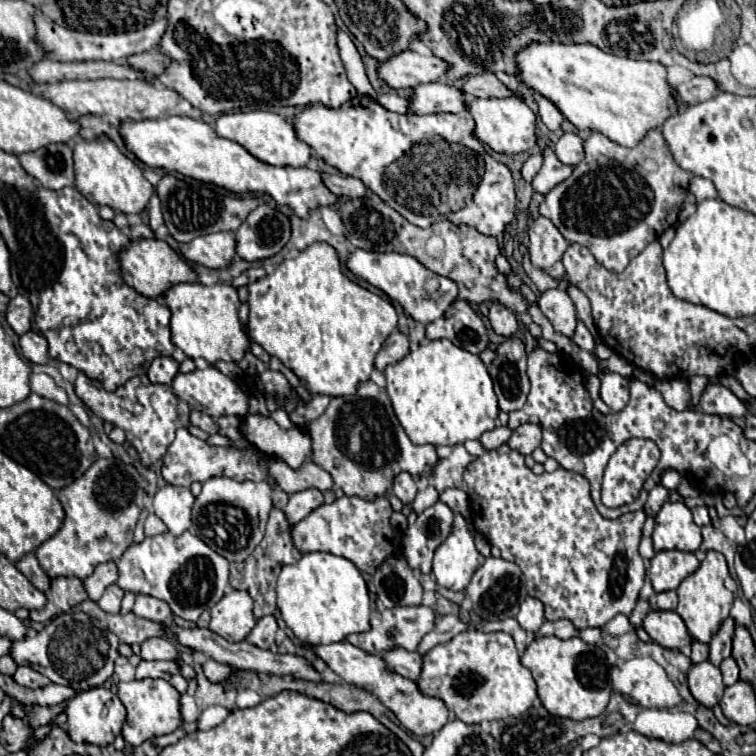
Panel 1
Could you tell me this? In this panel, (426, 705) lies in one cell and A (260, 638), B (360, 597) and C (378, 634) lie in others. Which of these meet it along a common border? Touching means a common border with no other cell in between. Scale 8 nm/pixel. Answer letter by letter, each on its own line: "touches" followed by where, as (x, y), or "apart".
A: apart
B: touches (329, 643)
C: touches (362, 648)

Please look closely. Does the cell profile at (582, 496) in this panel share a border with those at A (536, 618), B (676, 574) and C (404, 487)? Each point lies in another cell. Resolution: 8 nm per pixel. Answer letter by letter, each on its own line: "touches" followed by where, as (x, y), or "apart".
A: touches (535, 598)
B: touches (646, 572)
C: apart

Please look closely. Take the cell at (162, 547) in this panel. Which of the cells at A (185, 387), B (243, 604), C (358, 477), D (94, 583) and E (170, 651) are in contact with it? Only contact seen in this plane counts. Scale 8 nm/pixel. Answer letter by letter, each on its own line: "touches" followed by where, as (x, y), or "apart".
A: apart
B: touches (219, 599)
C: apart
D: touches (118, 572)
E: apart

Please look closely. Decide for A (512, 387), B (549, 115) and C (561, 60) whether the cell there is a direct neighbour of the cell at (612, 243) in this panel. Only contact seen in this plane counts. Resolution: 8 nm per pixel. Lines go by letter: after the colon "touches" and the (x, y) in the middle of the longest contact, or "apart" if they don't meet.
A: apart
B: apart
C: touches (620, 144)

